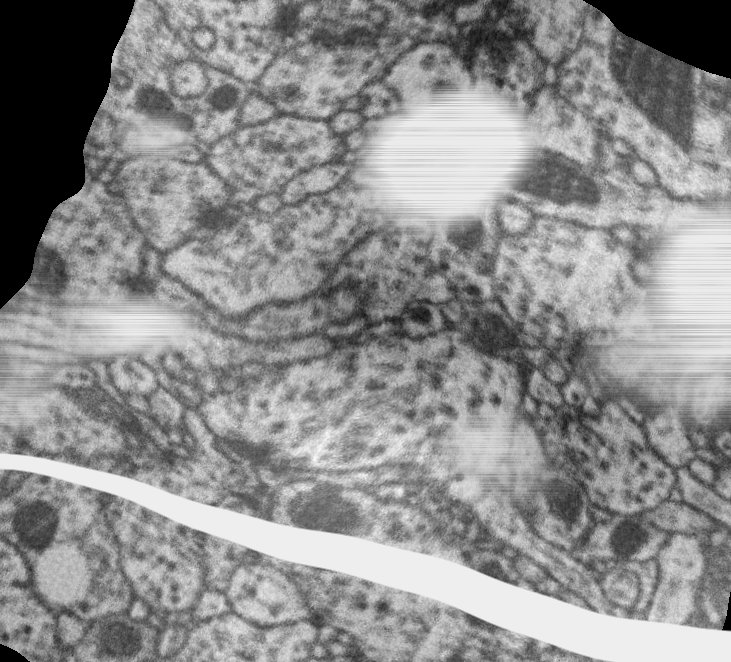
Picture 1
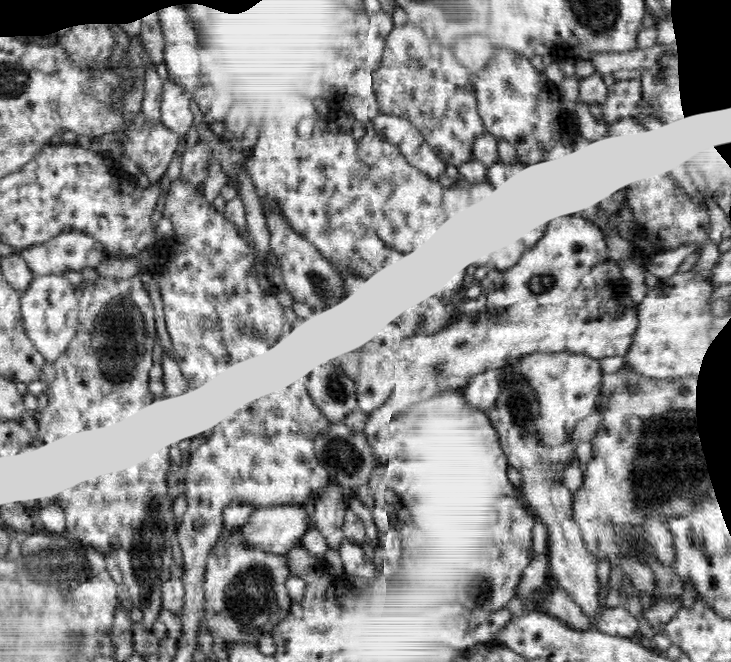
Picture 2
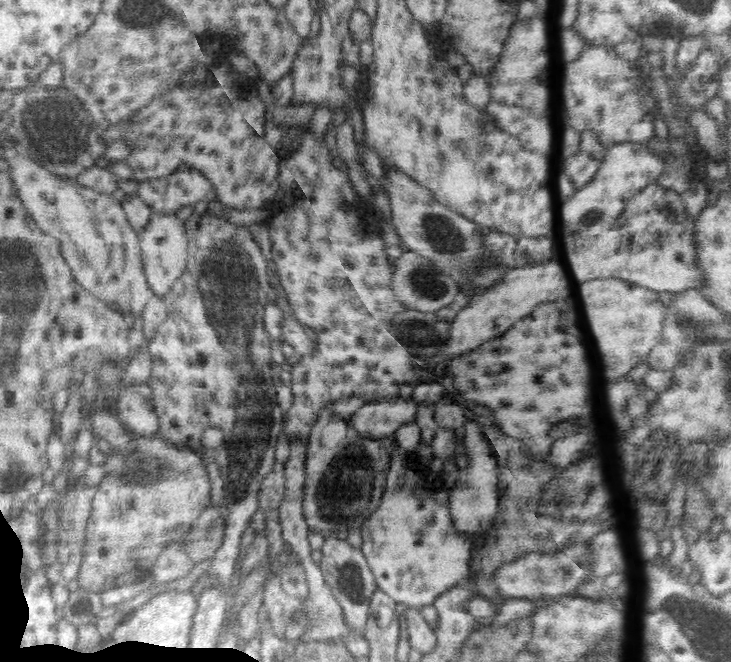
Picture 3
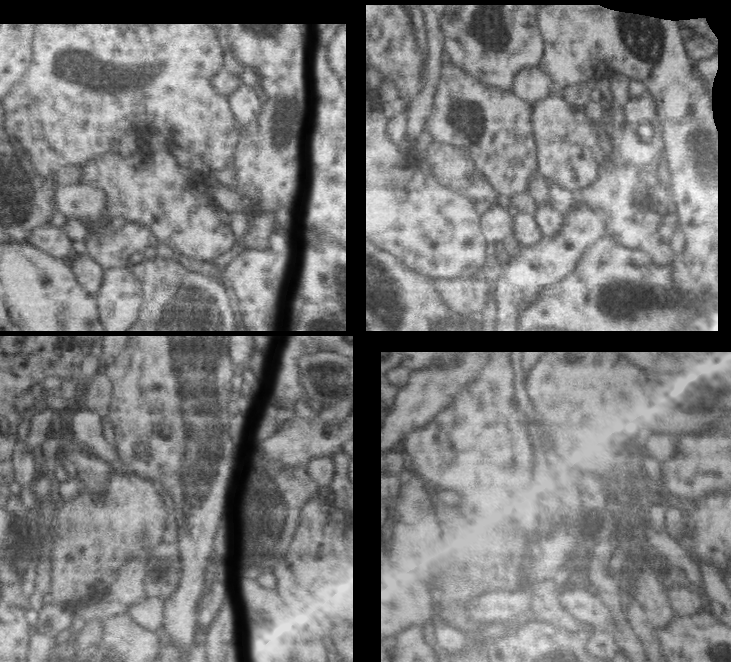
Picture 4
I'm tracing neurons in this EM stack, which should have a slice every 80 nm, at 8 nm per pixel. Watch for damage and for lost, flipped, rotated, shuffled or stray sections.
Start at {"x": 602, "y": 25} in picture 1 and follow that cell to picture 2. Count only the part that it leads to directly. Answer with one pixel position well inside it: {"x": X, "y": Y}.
{"x": 660, "y": 441}

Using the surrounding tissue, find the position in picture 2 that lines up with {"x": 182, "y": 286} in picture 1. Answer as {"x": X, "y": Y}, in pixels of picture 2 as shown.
{"x": 266, "y": 122}

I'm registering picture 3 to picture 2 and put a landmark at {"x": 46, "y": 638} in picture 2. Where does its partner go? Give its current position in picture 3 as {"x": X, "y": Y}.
{"x": 117, "y": 544}

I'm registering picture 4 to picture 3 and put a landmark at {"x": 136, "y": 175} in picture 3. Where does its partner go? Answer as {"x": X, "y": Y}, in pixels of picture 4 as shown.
{"x": 79, "y": 233}

